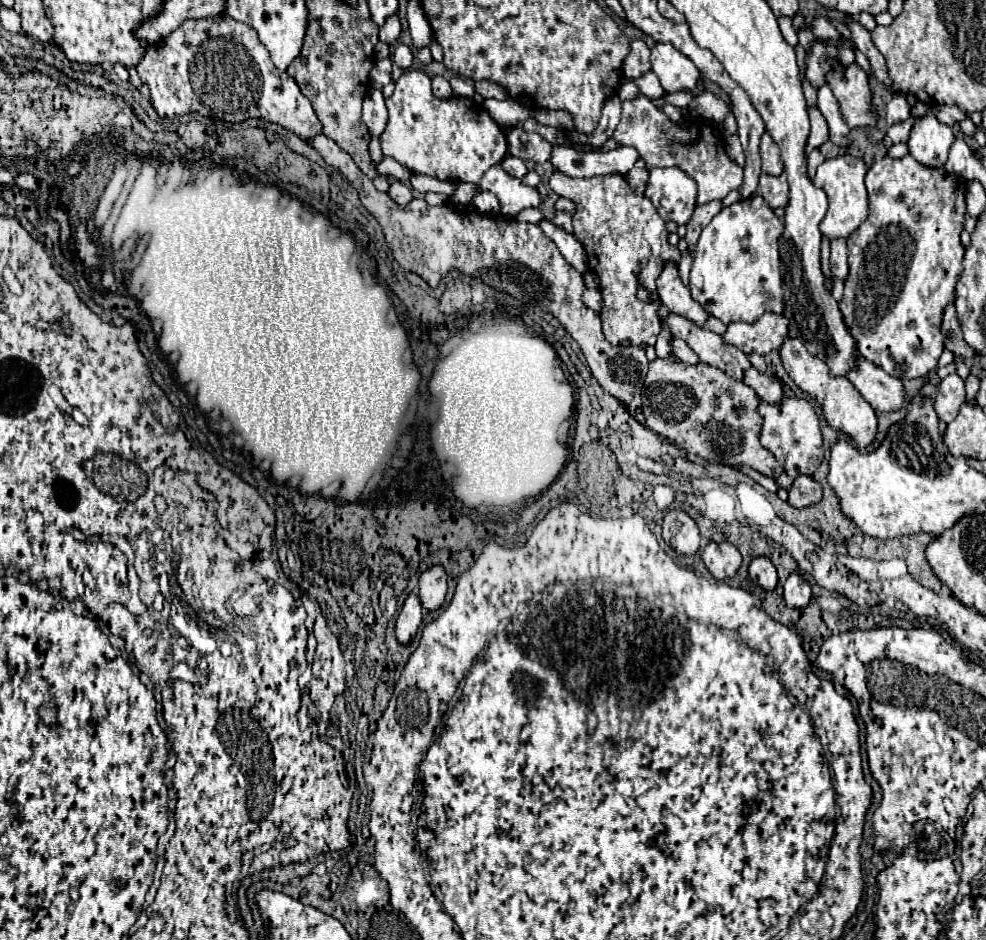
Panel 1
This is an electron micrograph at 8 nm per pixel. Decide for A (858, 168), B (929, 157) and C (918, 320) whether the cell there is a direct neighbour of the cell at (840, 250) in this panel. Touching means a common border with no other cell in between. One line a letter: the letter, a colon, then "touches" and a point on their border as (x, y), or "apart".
A: touches (839, 237)
B: apart
C: touches (847, 259)

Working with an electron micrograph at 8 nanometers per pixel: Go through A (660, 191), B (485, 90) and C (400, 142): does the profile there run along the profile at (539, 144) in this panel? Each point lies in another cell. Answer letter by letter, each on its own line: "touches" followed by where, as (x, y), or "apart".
A: apart
B: apart
C: touches (507, 143)

